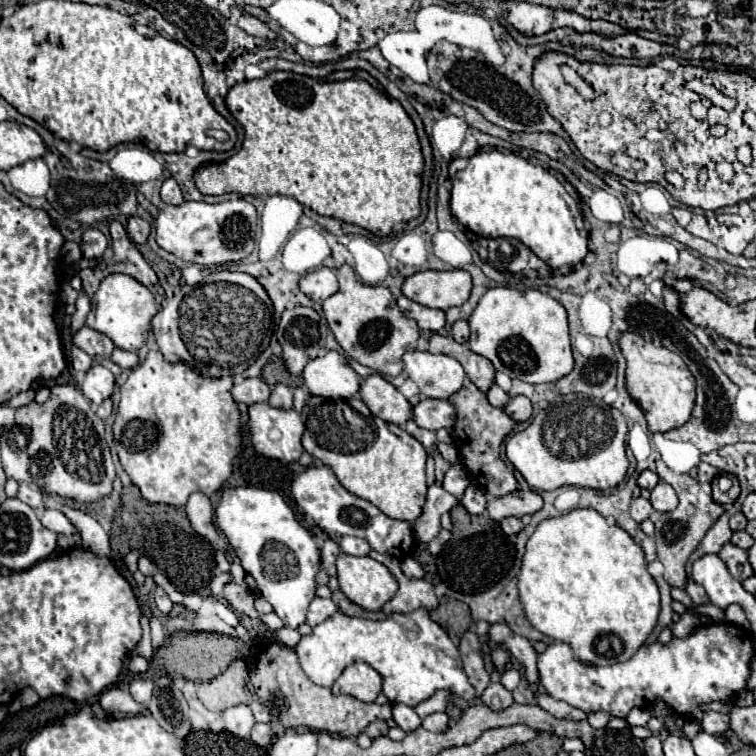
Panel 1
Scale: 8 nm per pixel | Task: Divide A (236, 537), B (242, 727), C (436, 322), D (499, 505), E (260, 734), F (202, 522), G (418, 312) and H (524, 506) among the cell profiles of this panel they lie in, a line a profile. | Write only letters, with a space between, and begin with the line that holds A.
A
B
C G
D H
E
F

